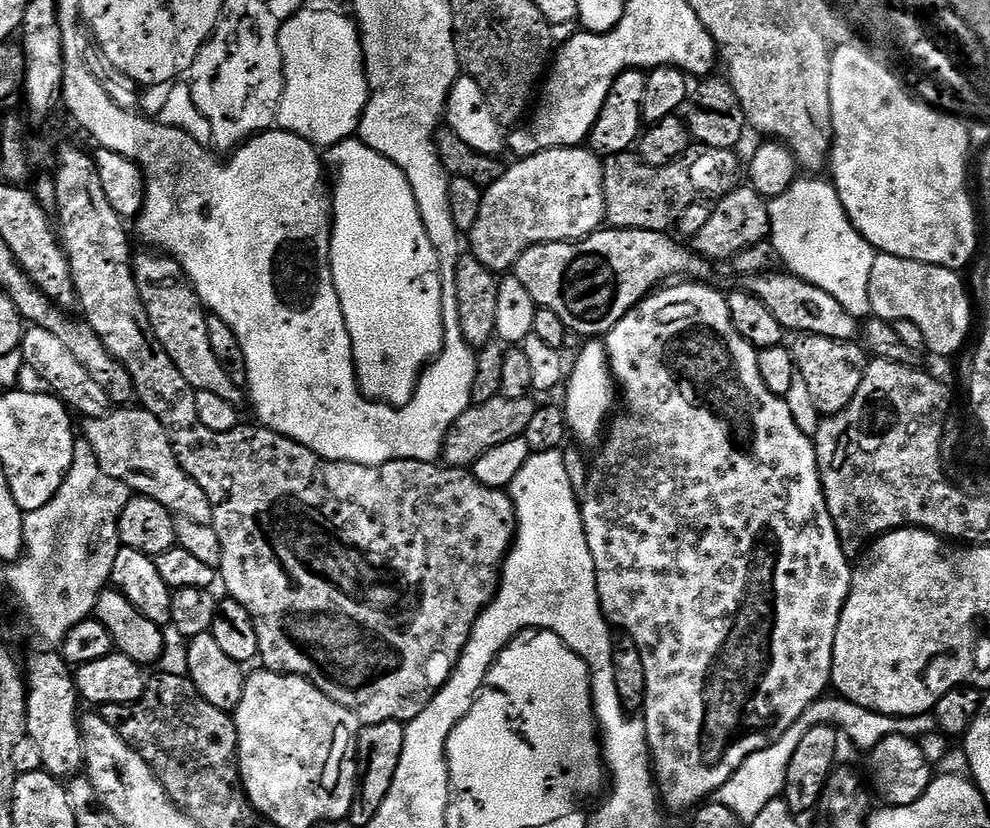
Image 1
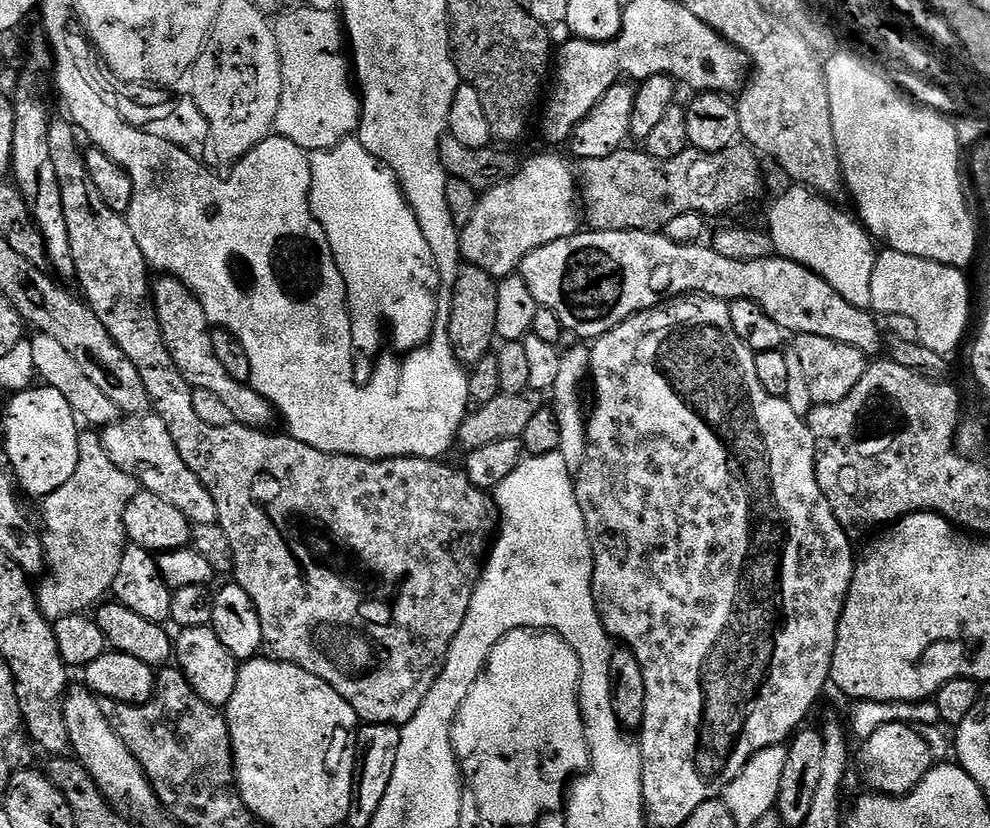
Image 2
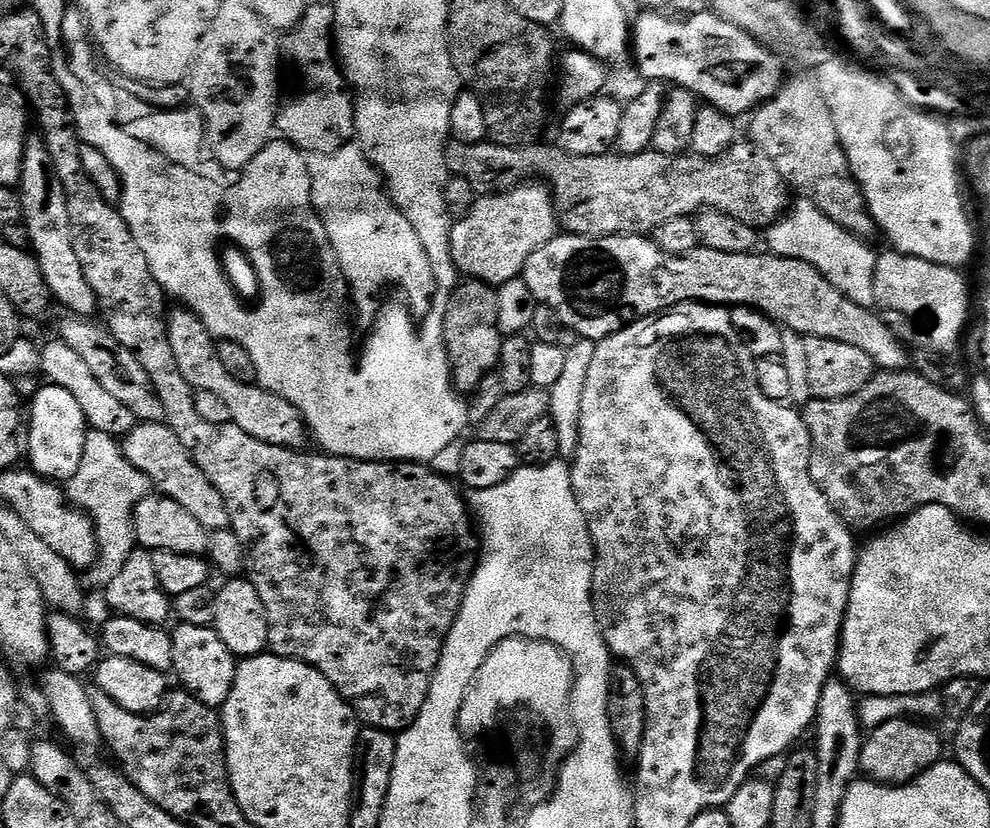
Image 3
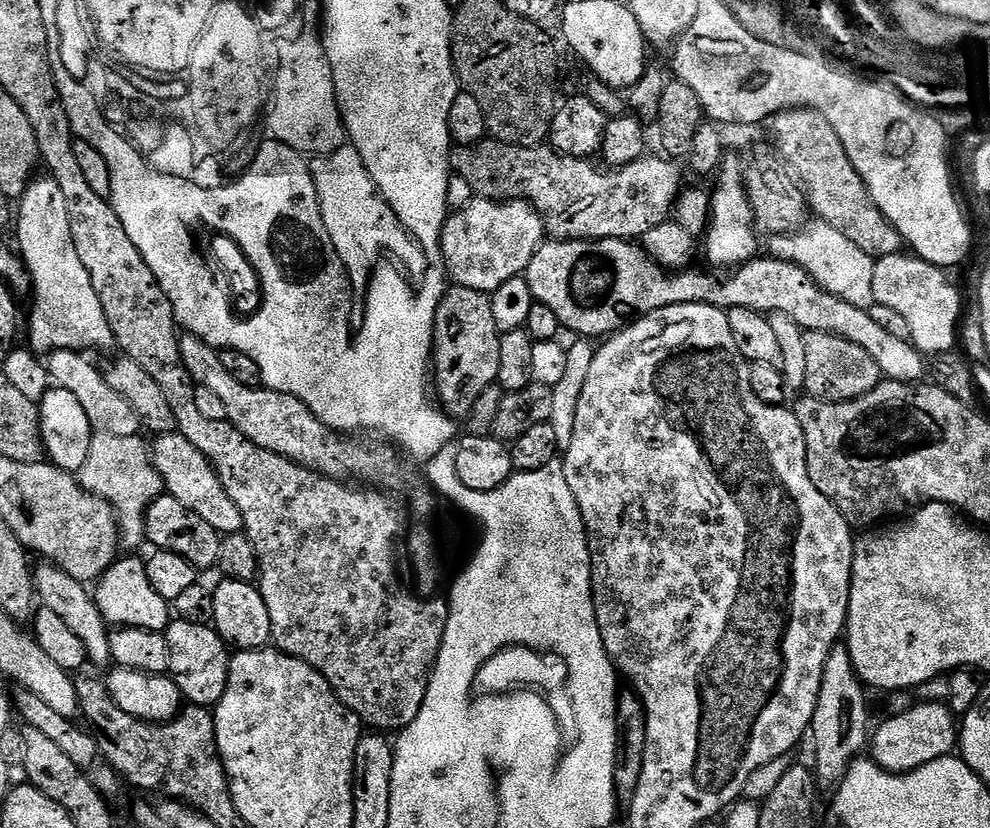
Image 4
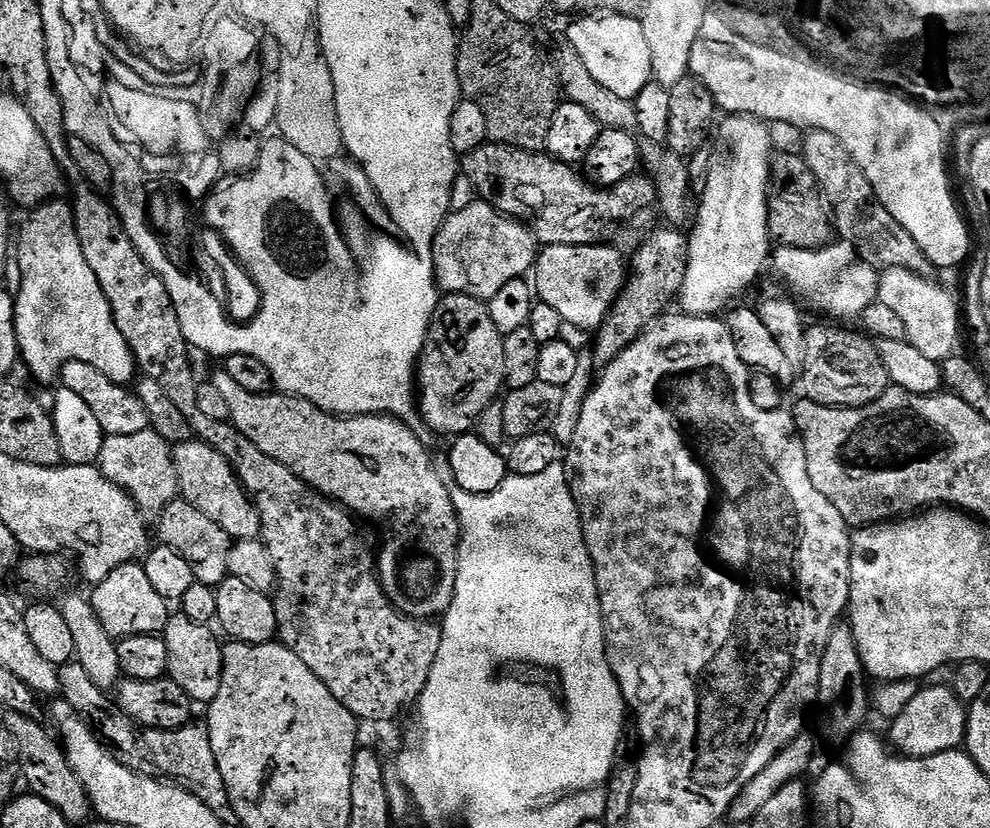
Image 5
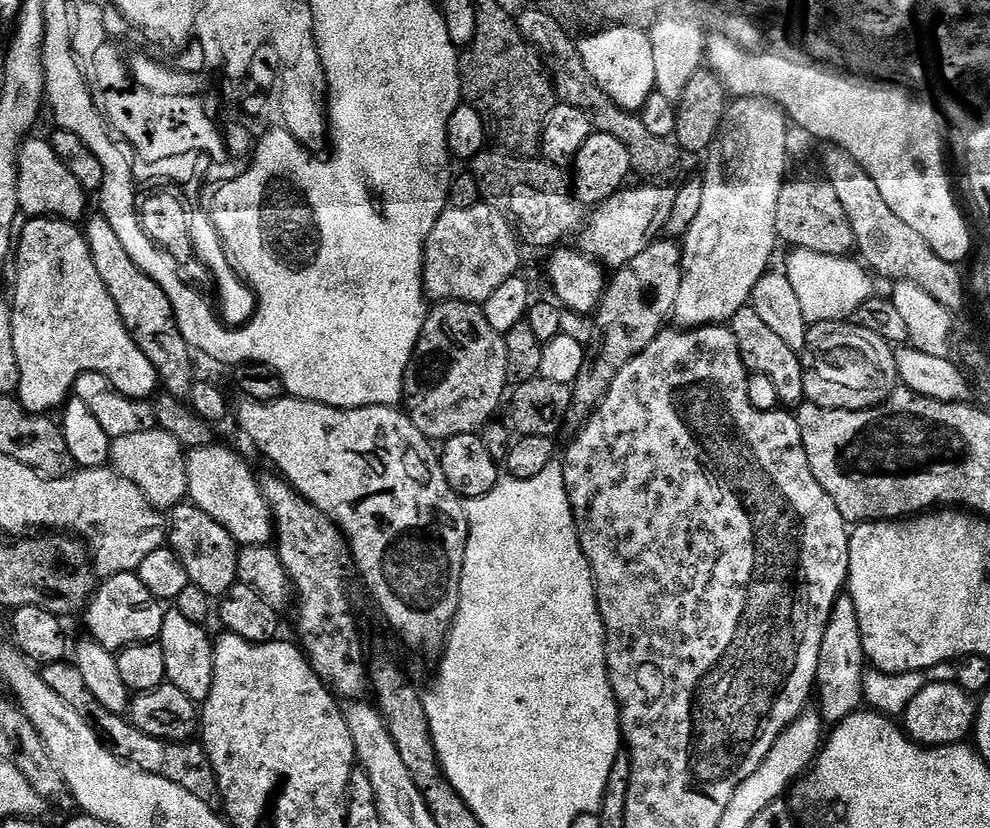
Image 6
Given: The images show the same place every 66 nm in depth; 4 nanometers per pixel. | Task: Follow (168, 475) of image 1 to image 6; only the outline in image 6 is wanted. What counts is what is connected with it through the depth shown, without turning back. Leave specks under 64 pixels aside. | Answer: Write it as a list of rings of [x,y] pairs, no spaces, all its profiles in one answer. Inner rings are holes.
[[[219,443],[194,448],[188,457],[188,495],[191,503],[197,504],[214,522],[222,525],[241,546],[250,544],[267,545],[274,536],[272,507],[262,494],[260,480],[252,468],[236,452],[219,448]]]

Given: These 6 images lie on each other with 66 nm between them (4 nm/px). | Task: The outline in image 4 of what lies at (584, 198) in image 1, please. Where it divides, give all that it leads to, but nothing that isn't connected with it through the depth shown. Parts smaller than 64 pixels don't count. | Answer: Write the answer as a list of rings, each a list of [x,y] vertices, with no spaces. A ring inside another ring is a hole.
[[[474,198],[470,206],[460,212],[452,212],[444,224],[440,239],[442,268],[453,285],[461,284],[470,290],[491,294],[498,290],[498,286],[506,286],[506,282],[523,277],[534,254],[545,240],[544,219],[536,213],[531,204],[522,200],[497,202]]]

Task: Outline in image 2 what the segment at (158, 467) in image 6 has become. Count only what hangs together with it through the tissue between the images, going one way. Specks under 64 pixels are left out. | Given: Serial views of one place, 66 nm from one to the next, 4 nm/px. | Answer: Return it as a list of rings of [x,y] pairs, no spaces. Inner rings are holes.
[[[96,430],[81,431],[78,442],[78,466],[74,469],[74,474],[66,481],[66,486],[58,486],[54,494],[45,496],[42,500],[42,539],[46,553],[46,575],[39,581],[41,584],[38,584],[38,607],[49,622],[61,620],[70,614],[87,613],[95,609],[111,593],[114,578],[118,578],[118,570],[122,567],[122,554],[130,544],[124,529],[126,506],[130,506],[130,498],[134,498],[137,491],[138,485],[134,477],[126,474],[126,470],[118,470],[118,466],[110,462],[102,443],[101,433]]]

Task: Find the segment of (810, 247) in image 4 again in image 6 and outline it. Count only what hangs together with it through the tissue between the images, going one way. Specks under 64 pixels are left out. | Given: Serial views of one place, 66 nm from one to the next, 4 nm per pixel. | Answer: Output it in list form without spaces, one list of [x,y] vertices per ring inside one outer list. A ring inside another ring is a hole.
[[[797,248],[789,253],[786,275],[790,286],[794,286],[794,294],[798,294],[802,314],[809,325],[832,326],[837,322],[851,321],[862,302],[872,299],[874,276],[859,259],[851,255],[827,256],[805,248]]]

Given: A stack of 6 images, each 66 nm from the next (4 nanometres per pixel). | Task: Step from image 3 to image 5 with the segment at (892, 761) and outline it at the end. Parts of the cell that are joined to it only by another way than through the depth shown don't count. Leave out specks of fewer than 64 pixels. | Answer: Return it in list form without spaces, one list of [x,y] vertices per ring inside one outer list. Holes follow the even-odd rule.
[[[925,685],[914,696],[906,709],[891,721],[891,747],[907,759],[940,756],[963,747],[968,732],[967,705],[953,694],[951,687],[930,687]]]

